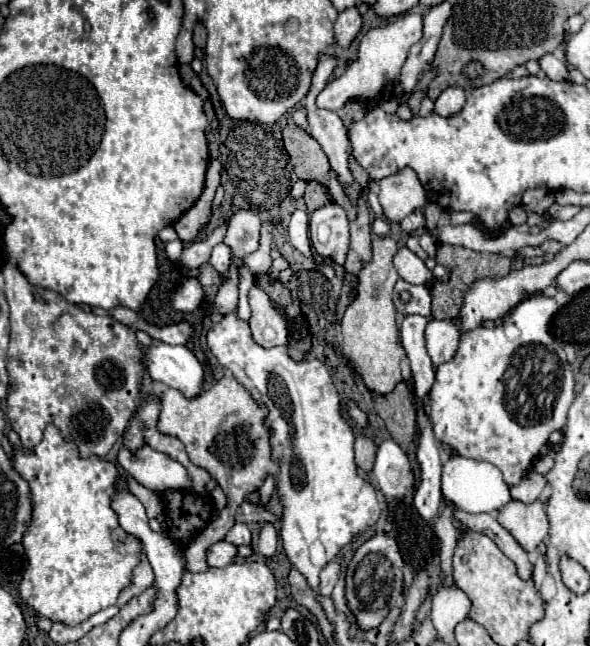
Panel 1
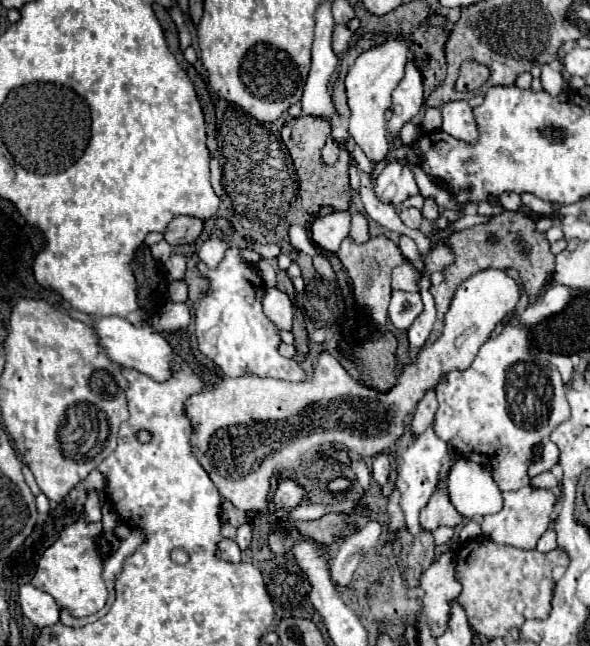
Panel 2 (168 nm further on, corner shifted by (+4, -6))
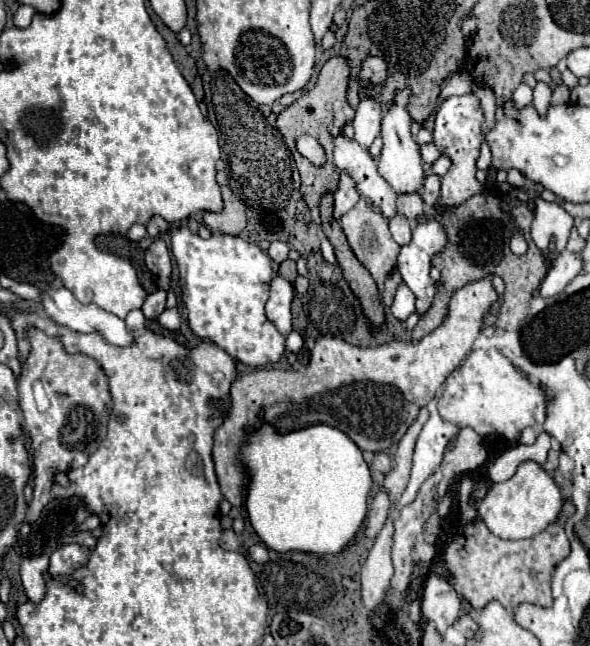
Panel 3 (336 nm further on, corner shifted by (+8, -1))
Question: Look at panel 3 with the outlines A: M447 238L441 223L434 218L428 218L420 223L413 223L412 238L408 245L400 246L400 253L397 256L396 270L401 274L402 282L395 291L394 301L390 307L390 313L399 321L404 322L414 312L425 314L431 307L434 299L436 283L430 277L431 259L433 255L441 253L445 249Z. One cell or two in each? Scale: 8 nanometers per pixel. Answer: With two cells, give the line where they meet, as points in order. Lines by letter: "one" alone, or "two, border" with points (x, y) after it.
A: two, border (402, 282), (415, 295), (416, 311)

